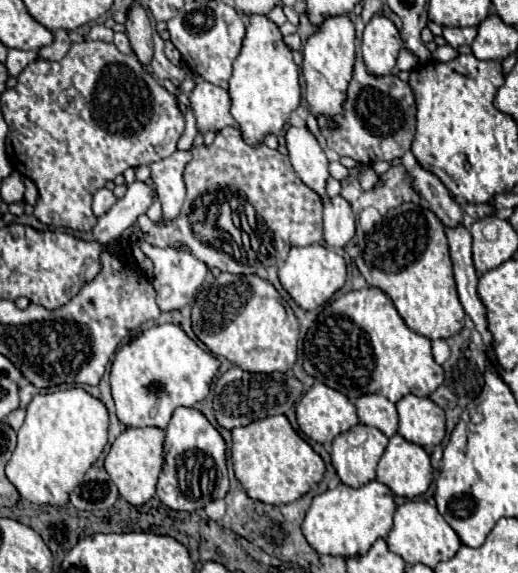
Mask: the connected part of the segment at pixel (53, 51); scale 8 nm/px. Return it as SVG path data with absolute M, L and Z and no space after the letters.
M55 30L53 34L55 34L53 44L43 46L43 48L39 50L39 58L45 58L45 60L61 60L61 58L67 54L67 50L69 50L69 46L71 46L69 34L67 34L65 30Z

